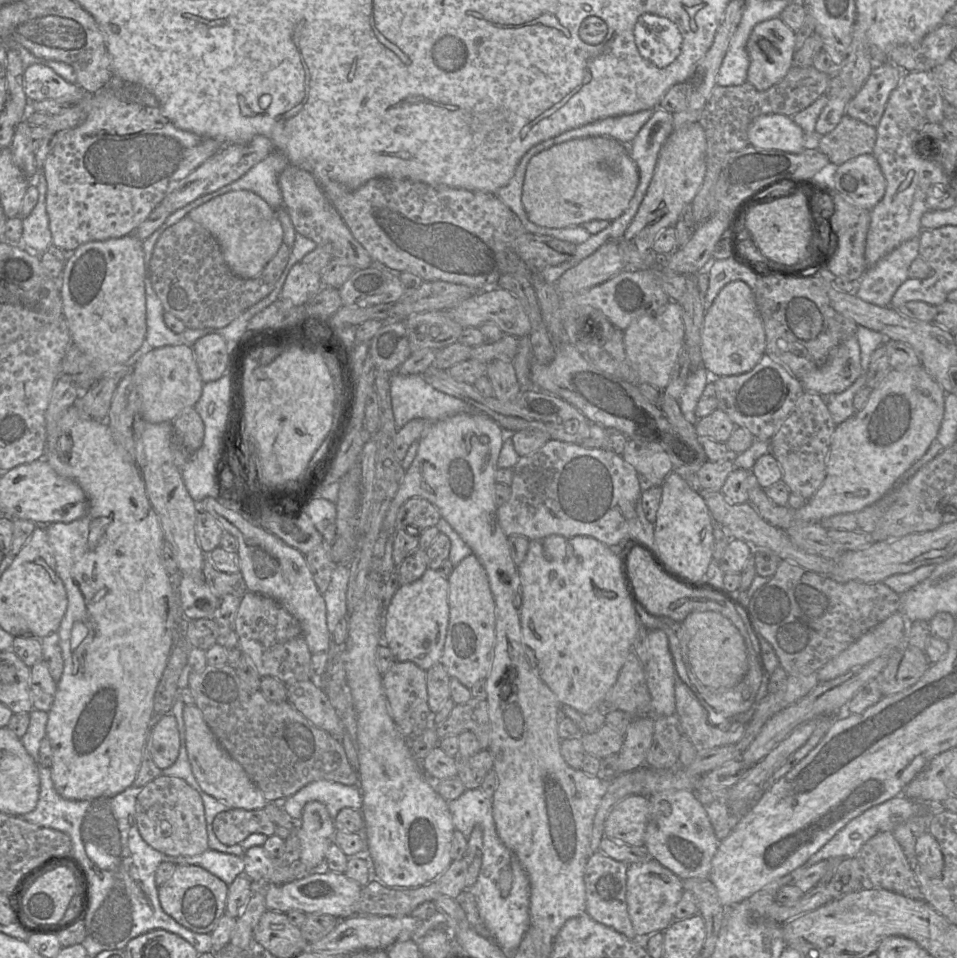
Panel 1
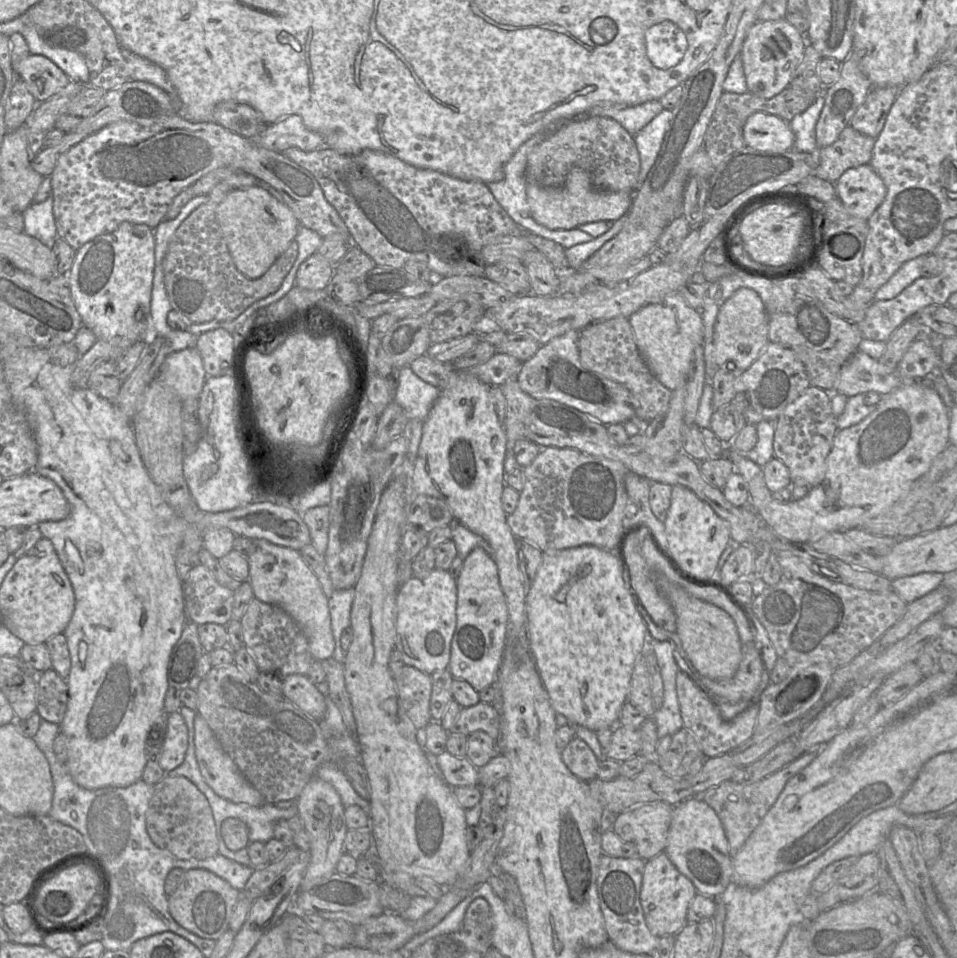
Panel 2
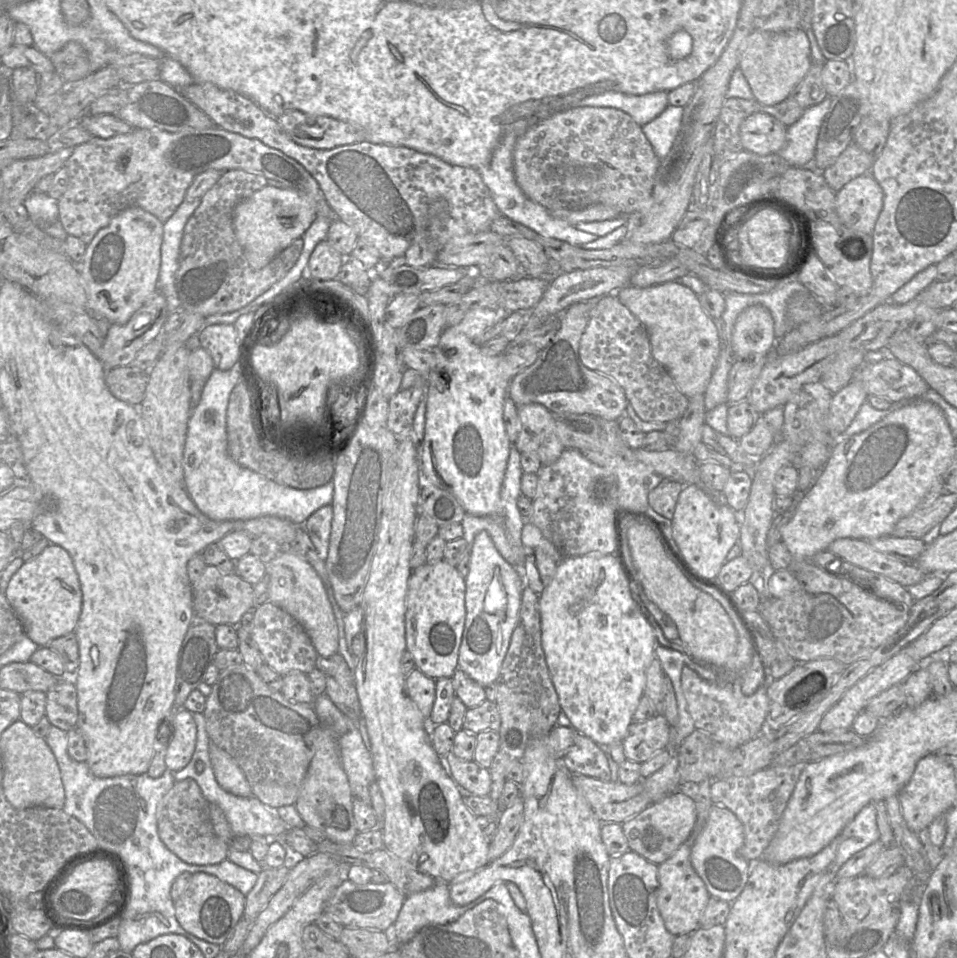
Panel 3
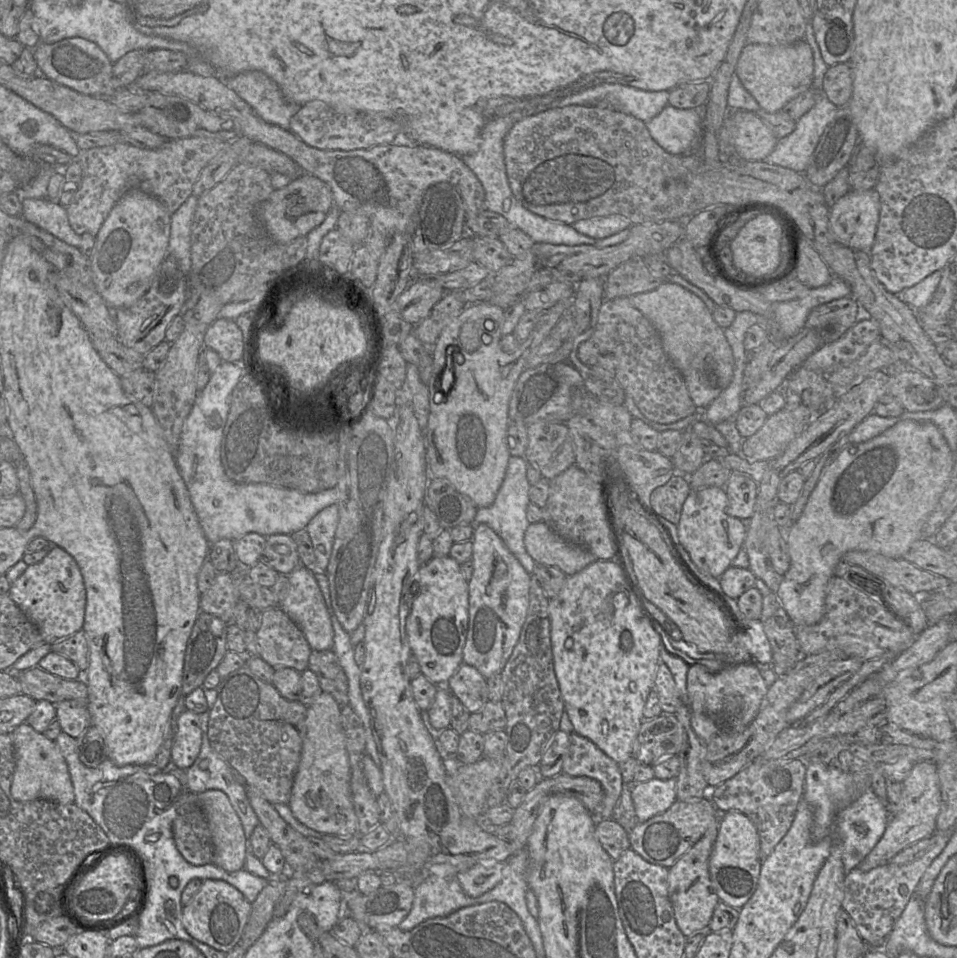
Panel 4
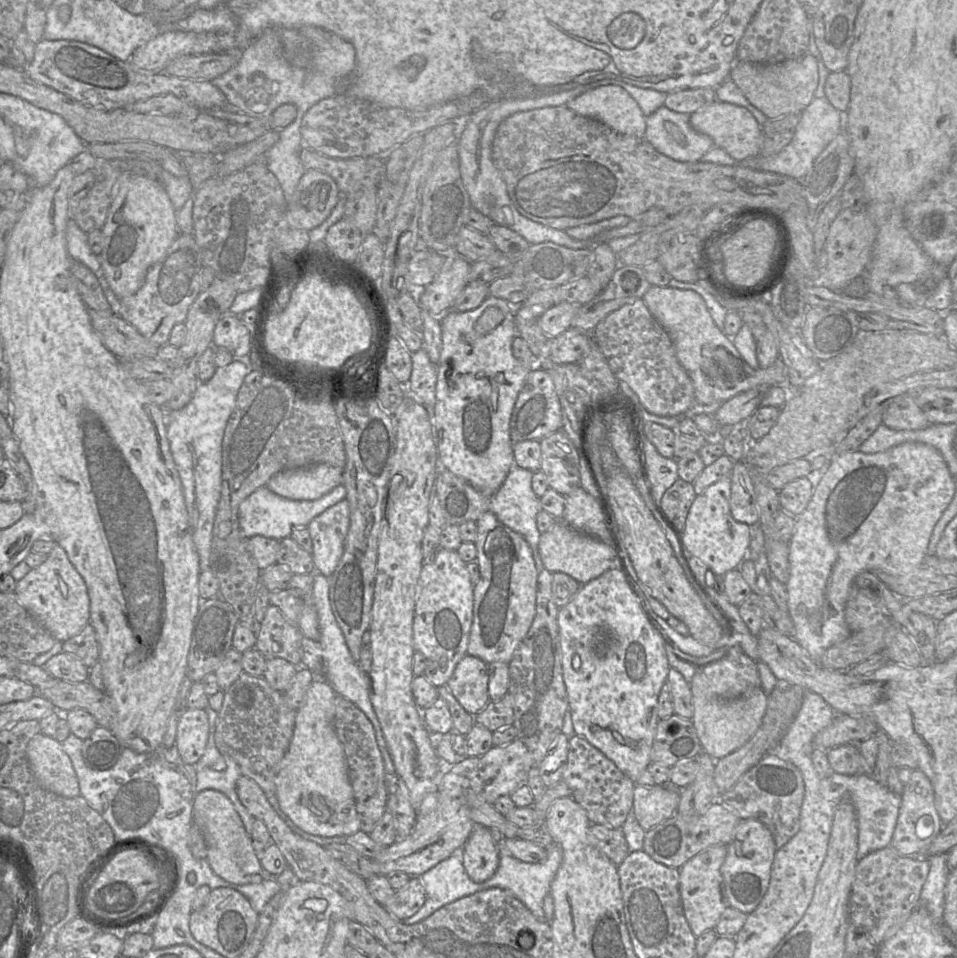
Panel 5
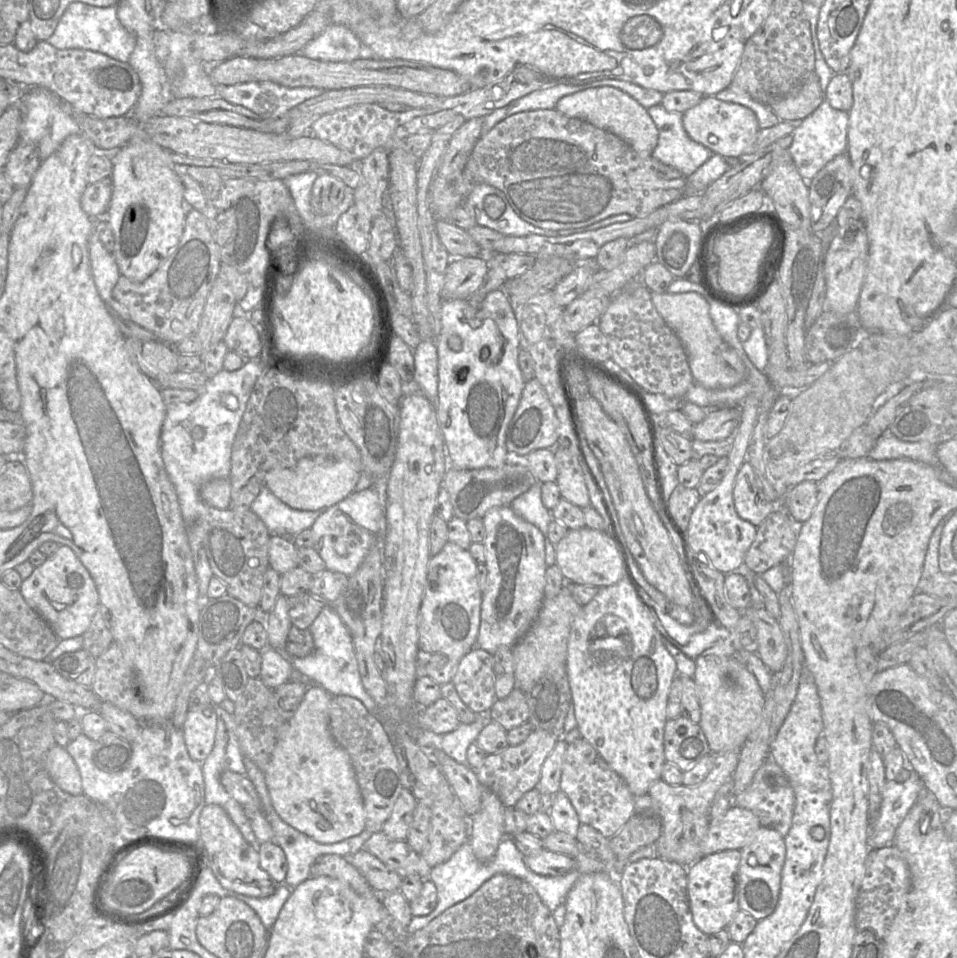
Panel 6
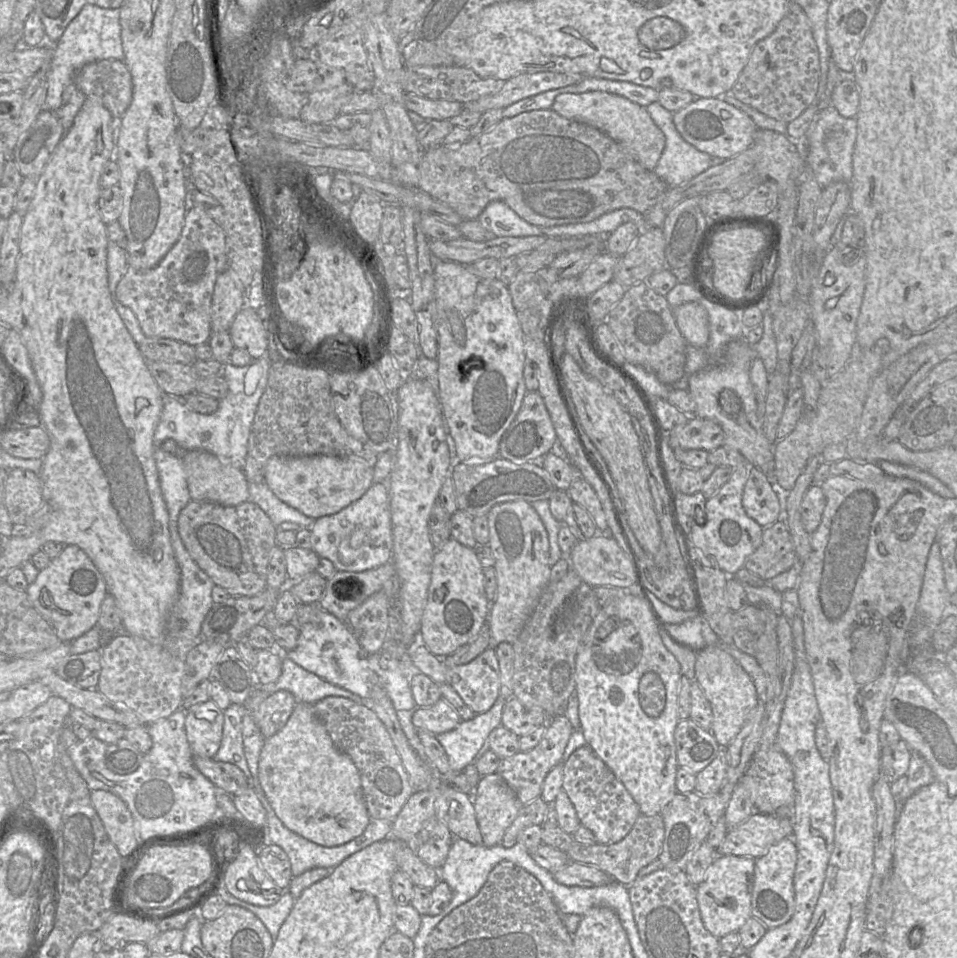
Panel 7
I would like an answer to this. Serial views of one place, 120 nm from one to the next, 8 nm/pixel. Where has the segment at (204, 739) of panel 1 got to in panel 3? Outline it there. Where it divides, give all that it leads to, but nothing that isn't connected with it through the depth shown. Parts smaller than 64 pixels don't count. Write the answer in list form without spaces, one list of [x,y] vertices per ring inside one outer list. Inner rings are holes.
[[[210,740],[210,762],[219,786],[225,791],[240,797],[252,795],[251,786],[235,761]]]

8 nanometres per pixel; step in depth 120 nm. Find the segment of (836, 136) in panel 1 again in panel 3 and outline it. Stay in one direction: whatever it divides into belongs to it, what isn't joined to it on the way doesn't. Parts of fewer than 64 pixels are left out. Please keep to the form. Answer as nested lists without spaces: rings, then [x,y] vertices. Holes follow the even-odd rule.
[[[852,142],[835,163],[821,173],[828,186],[837,192],[852,179],[870,172],[873,161],[874,158],[869,153]]]

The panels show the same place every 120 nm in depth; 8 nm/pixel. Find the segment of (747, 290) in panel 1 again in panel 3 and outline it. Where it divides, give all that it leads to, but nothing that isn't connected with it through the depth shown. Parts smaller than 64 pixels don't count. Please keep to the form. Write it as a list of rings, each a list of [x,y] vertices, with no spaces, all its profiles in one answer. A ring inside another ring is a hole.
[[[749,306],[738,315],[732,331],[735,357],[748,358],[767,354],[776,342],[774,322],[766,307]]]

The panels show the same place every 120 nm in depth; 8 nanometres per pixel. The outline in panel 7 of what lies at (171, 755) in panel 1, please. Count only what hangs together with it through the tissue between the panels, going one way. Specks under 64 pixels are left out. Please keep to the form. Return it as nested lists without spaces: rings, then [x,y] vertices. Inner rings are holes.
[[[209,699],[185,712],[185,732],[193,755],[213,758],[221,744],[223,711]]]

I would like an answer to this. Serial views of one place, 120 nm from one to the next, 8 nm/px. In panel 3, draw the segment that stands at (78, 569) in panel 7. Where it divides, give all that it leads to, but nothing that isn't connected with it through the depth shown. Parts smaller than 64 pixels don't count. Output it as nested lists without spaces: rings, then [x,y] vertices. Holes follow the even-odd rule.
[[[52,543],[38,556],[24,562],[11,577],[5,596],[25,635],[39,647],[74,632],[82,608],[82,591],[73,560],[64,548]]]

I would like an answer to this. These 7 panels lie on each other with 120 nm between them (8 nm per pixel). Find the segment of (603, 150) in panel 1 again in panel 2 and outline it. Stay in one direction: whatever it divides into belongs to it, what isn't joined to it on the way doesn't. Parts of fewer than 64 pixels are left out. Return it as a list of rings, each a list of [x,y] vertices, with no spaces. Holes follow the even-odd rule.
[[[573,167],[564,183],[558,187],[542,187],[527,182],[526,194],[533,219],[552,230],[569,230],[597,221],[616,221],[628,213],[632,203],[630,191],[611,192],[596,189],[589,174],[579,167]]]

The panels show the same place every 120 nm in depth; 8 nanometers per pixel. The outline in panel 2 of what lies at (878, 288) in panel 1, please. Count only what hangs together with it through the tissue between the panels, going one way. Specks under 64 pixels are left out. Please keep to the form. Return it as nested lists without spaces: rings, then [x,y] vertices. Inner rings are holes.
[[[920,255],[903,263],[901,267],[875,293],[874,300],[895,298],[907,286],[921,277],[921,268],[928,255]]]

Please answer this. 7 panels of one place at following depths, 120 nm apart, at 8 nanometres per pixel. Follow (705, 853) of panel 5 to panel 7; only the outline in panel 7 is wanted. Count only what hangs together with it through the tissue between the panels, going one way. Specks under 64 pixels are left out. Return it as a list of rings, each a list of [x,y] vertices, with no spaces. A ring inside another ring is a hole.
[[[718,855],[707,870],[704,880],[696,886],[697,902],[704,927],[720,939],[738,932],[751,915],[751,884],[755,859],[746,856]]]

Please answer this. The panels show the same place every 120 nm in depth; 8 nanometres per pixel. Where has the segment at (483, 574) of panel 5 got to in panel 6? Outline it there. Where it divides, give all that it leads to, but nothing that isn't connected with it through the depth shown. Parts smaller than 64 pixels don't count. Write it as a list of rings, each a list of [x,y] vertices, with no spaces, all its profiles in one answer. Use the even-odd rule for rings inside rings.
[[[510,506],[490,509],[482,518],[485,529],[483,540],[487,582],[482,592],[480,626],[476,639],[476,647],[490,654],[500,648],[512,648],[529,630],[535,621],[544,598],[546,584],[545,545],[541,531],[531,523],[517,516]]]

